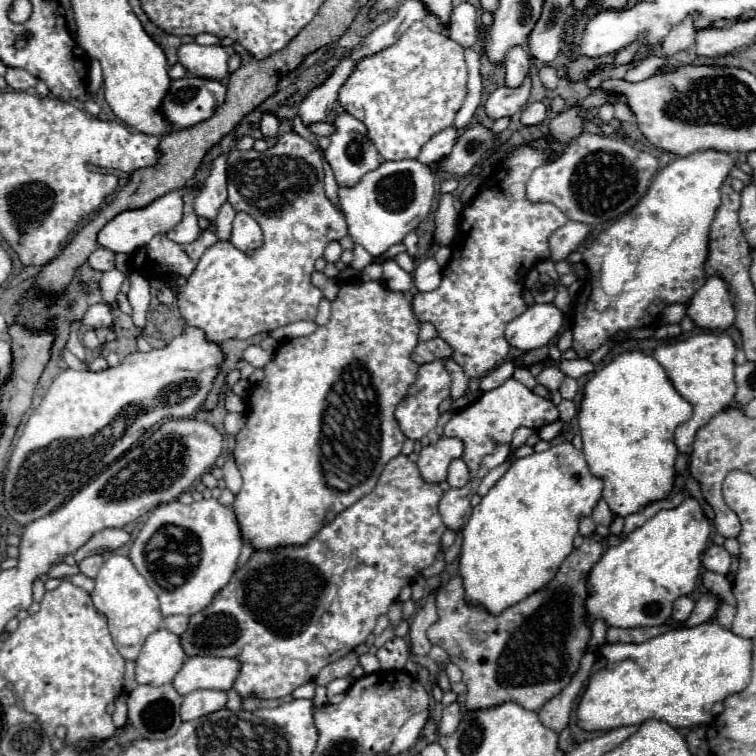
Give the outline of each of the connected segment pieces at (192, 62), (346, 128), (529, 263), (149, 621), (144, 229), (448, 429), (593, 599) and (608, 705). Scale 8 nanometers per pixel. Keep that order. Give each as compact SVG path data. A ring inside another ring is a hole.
M186 43L178 49L178 61L188 73L206 79L222 79L228 75L228 53L222 45L198 45Z
M342 113L340 117L334 119L334 125L336 125L336 131L334 131L332 137L330 137L332 143L330 143L330 147L324 151L324 157L326 157L328 165L330 165L332 171L334 171L334 177L336 177L338 187L354 187L354 185L360 183L360 179L362 179L366 173L378 169L378 165L382 163L382 159L380 159L378 149L376 149L374 143L370 141L370 137L368 137L368 133L366 133L366 127L364 127L358 119L350 117L348 113Z
M524 145L524 147L516 149L516 151L512 151L506 159L503 159L501 163L502 166L498 167L496 170L496 175L493 175L485 183L482 191L474 197L474 201L472 201L470 205L466 205L466 209L464 209L464 213L462 213L462 221L460 221L458 233L456 233L456 237L454 237L454 241L452 241L452 245L450 245L450 249L452 249L452 259L450 259L450 263L446 265L444 273L442 273L442 283L440 283L440 287L434 289L434 291L430 291L430 293L416 293L414 299L412 299L412 307L414 307L416 317L418 317L420 321L430 321L432 325L436 325L438 337L442 337L442 339L454 349L452 359L464 369L464 373L466 373L468 379L480 379L480 377L484 377L488 371L492 371L494 367L498 367L500 363L504 363L504 359L506 359L506 355L508 355L508 351L510 351L510 345L508 345L508 341L504 339L504 329L506 329L506 325L508 325L514 317L518 317L518 315L522 315L522 313L526 311L526 303L524 303L524 299L522 299L524 277L526 277L528 271L534 267L536 261L550 257L550 251L548 251L548 237L552 235L552 231L556 231L558 227L566 225L566 221L568 221L566 215L564 215L558 207L550 203L538 203L538 205L534 205L534 203L530 203L530 201L526 199L526 183L528 177L530 177L530 173L532 173L536 167L540 167L540 165L544 165L544 163L546 163L546 155L540 153L540 151L536 151L536 149L530 149L528 145Z
M110 555L106 559L106 563L102 565L102 569L98 571L96 585L92 591L92 603L94 603L96 611L106 617L108 627L110 627L110 635L116 643L116 649L120 651L120 655L124 659L134 661L138 657L146 637L150 633L154 633L162 623L156 593L148 587L146 579L134 569L130 559L122 557L122 555ZM134 627L138 627L138 645L134 645L134 641L132 641L132 629Z
M170 191L162 197L158 197L156 201L152 201L146 207L140 209L126 209L122 213L118 213L112 221L108 221L104 225L104 229L98 233L98 245L110 249L112 253L126 253L132 255L136 249L140 249L142 245L146 245L154 235L158 233L168 233L174 225L178 225L178 221L182 219L182 193L180 191Z
M514 377L506 379L500 387L484 393L476 403L468 405L462 411L456 411L452 419L444 427L444 435L458 437L464 441L464 463L470 469L470 481L468 481L468 493L474 495L482 477L504 463L510 453L512 435L518 427L530 427L534 431L542 429L544 425L558 421L560 413L552 401L544 401L542 397L534 395L528 387L524 387Z
M686 497L682 505L674 509L656 513L642 527L634 529L620 545L610 547L602 555L602 559L592 567L588 577L592 591L586 599L586 625L592 627L594 621L598 619L606 621L608 627L618 627L618 629L664 625L670 619L672 603L682 595L690 595L692 589L696 587L700 575L700 557L708 545L708 537L710 537L708 519L704 517L698 501L692 497Z
M718 623L680 627L640 645L604 643L606 669L590 677L576 709L582 731L608 731L648 719L688 729L712 721L712 705L750 683L752 641L722 629Z

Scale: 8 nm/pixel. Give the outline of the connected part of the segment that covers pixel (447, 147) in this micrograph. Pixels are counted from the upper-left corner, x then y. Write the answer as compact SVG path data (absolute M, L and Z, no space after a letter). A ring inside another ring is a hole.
M446 127L438 135L432 135L430 141L422 147L422 151L418 155L418 161L430 165L430 163L436 163L438 159L442 159L444 155L448 155L452 151L452 145L454 145L458 133L460 131L456 127Z

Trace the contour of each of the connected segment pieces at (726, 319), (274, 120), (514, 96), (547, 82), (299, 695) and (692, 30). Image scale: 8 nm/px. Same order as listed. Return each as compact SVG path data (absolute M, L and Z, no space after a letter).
M708 277L702 289L696 291L686 315L696 327L708 331L726 331L734 325L734 307L730 303L728 289L720 277Z
M266 111L262 115L262 119L260 119L260 131L262 131L262 135L266 139L272 139L272 137L278 135L278 129L280 129L280 119L276 115L272 115L272 113Z
M526 75L518 87L496 89L486 101L486 113L492 119L500 119L506 115L512 117L514 113L518 113L528 103L530 91L532 91L532 77L530 75Z
M544 65L540 69L540 79L542 79L546 89L554 89L556 87L556 83L558 83L558 75L556 73L558 73L558 69L554 65Z
M310 681L310 683L300 685L298 689L294 689L292 697L294 697L294 699L312 699L312 697L314 697L314 691L316 691L316 683Z
M688 15L688 17L686 17L682 23L678 23L678 25L668 33L668 37L664 39L664 51L662 51L662 55L672 57L672 55L676 55L678 51L688 49L688 47L694 43L696 33L698 33L698 29L696 29L696 25L694 25L694 17Z

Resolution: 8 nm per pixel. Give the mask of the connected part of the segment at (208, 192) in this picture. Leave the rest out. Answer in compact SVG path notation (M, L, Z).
M220 155L218 159L214 159L212 173L202 183L202 189L196 195L198 217L204 217L210 223L214 223L216 215L218 215L218 207L222 207L222 203L226 203L226 197L228 197L228 193L226 193L226 157Z

